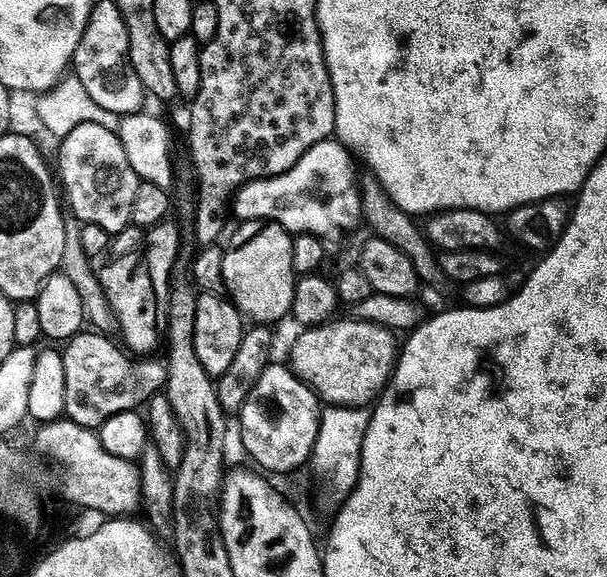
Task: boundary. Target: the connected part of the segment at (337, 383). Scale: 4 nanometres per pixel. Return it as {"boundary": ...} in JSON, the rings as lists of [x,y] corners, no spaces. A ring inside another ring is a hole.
{"boundary":[[[330,320],[320,326],[302,329],[289,350],[287,362],[293,373],[314,390],[322,403],[334,407],[365,408],[390,381],[399,346],[393,343],[394,331],[374,322],[352,321]]]}

